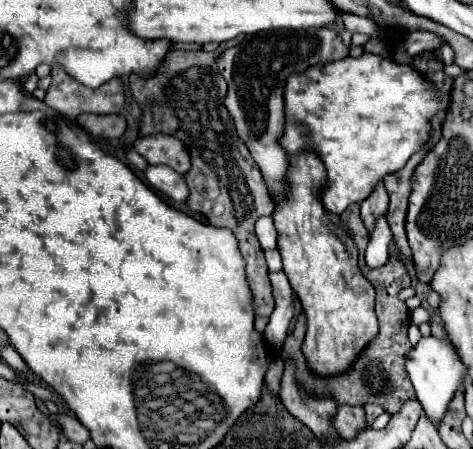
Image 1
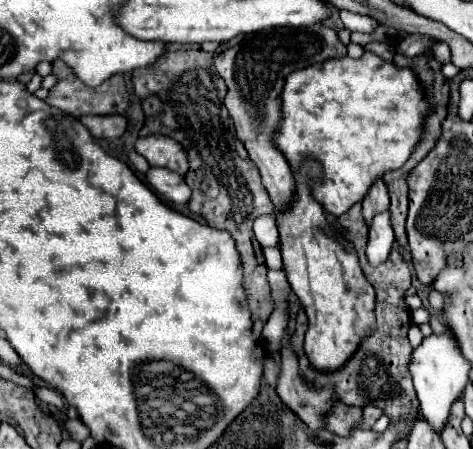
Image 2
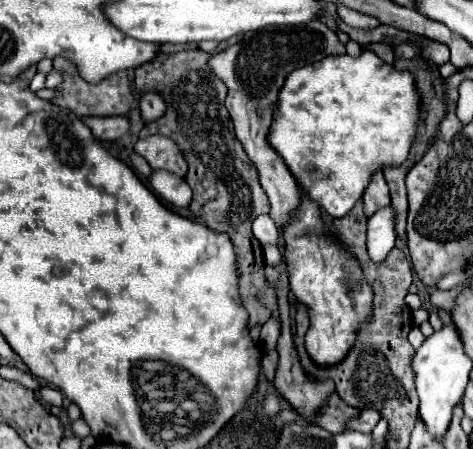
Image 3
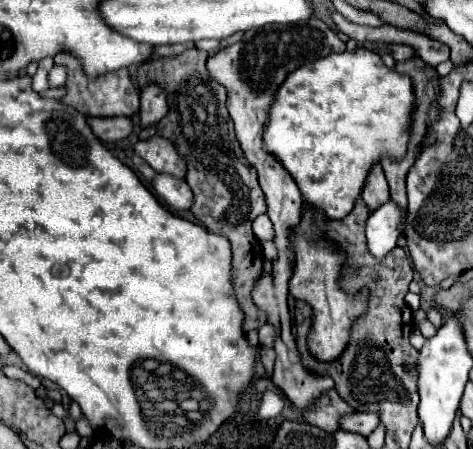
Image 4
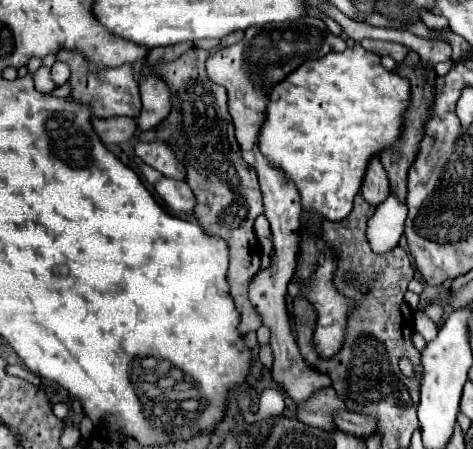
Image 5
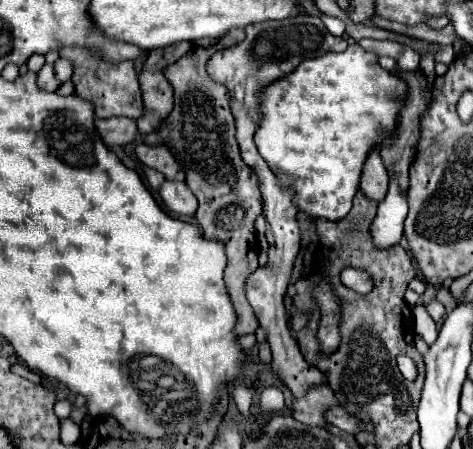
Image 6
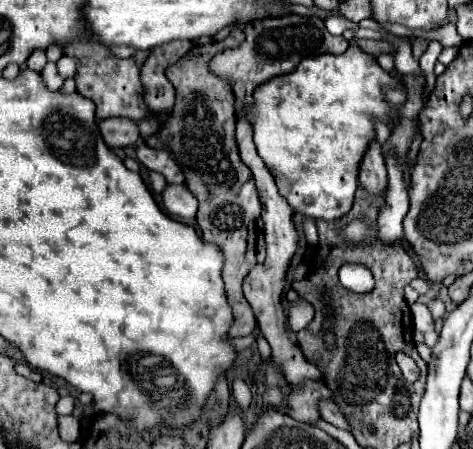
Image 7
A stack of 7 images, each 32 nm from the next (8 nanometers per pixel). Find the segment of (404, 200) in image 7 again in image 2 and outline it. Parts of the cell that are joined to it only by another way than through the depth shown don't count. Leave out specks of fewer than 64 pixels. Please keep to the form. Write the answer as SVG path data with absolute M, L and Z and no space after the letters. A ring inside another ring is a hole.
M382 212L372 220L372 226L370 226L370 238L366 248L368 262L372 262L374 266L382 264L388 258L392 244L394 244L394 232L390 226L390 214Z

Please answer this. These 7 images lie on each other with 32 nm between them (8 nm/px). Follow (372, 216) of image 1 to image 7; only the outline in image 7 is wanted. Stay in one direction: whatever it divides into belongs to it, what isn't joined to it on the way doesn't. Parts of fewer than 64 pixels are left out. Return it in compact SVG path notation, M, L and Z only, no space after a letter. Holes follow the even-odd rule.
M374 140L362 160L360 166L360 186L374 194L374 196L382 196L386 192L388 186L388 174L386 174L386 164L380 152L380 144Z

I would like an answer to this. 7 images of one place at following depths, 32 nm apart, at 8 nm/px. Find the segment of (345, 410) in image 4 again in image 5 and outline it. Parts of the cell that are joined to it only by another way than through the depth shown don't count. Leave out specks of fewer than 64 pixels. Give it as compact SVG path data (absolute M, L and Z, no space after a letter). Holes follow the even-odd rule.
M324 388L298 406L298 420L302 420L308 426L318 426L330 432L336 430L334 414L338 410L346 410L346 404L336 396L334 388Z

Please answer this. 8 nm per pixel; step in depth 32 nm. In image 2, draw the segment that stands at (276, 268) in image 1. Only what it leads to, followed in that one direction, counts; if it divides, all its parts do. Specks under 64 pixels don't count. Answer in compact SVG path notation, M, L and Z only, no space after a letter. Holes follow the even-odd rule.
M266 248L263 249L264 257L266 266L269 269L279 270L282 268L282 256L280 251L264 251Z

